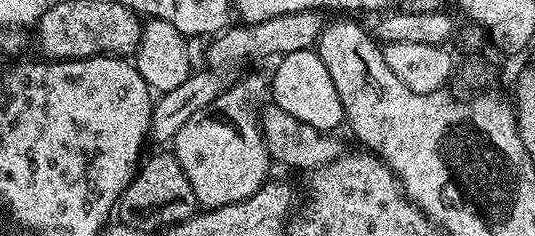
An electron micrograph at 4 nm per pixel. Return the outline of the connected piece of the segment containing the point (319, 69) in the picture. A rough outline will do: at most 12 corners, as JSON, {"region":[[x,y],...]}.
{"region":[[316,50],[280,56],[272,102],[330,133],[345,110]]}

